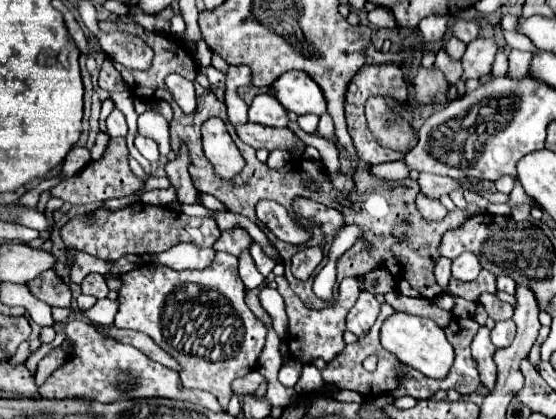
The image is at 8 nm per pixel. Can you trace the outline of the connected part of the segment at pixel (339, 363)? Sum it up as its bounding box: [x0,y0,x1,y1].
[322,303,398,397]

